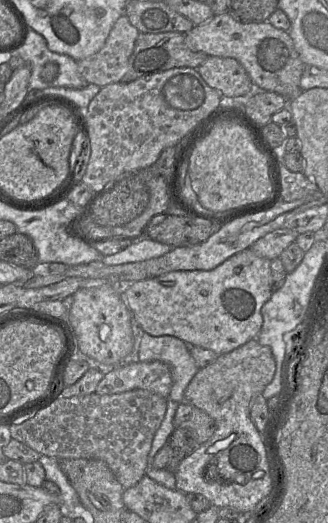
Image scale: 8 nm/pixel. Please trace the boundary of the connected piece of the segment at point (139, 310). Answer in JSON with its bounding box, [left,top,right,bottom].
[120,248,272,355]

